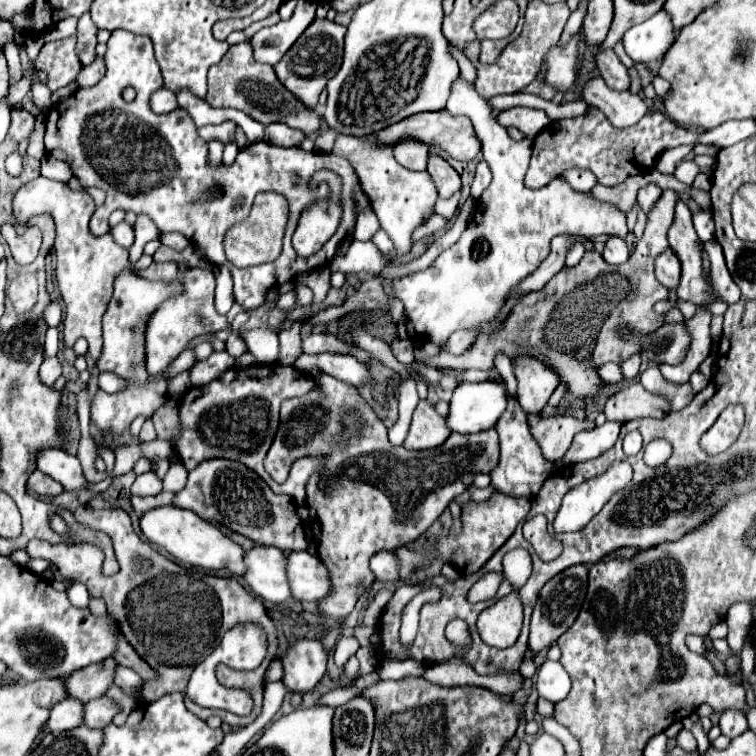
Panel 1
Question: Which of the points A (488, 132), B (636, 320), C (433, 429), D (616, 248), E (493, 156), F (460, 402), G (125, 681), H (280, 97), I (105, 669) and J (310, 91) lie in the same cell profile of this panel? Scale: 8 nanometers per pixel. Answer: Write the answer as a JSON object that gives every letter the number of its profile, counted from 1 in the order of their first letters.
{"A":1,"B":2,"C":3,"D":4,"E":1,"F":5,"G":6,"H":7,"I":8,"J":9}

